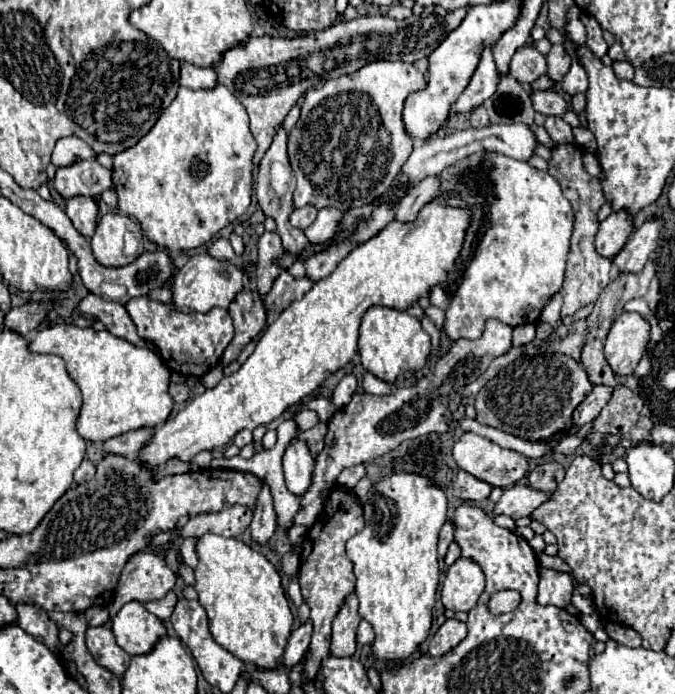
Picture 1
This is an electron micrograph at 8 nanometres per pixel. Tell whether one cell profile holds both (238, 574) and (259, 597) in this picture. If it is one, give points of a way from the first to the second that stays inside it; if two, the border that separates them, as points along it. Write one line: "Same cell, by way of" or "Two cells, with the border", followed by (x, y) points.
Same cell, by way of (251, 589)

